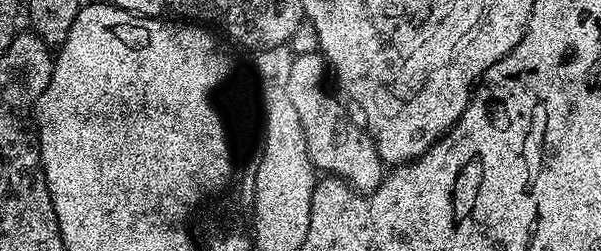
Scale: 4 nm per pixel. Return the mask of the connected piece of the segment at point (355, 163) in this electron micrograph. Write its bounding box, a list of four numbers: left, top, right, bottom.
[287,52,383,192]

